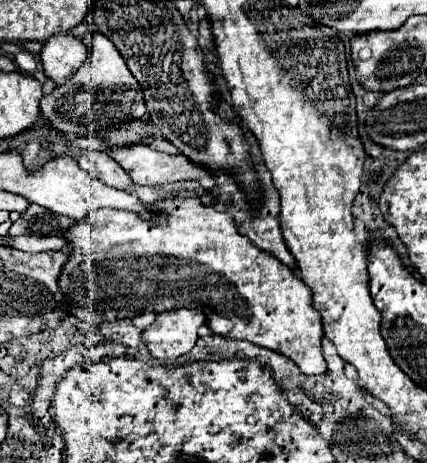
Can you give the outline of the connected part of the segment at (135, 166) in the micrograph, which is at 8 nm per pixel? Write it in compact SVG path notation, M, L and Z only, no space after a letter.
M86 136L85 149L88 148L107 151L131 175L131 179L135 183L139 183L139 185L167 185L167 183L175 183L175 181L183 181L183 179L195 179L205 189L211 189L215 185L215 175L211 173L211 169L195 165L193 161L189 161L183 155L167 155L167 153L153 151L149 145L143 145L143 143L139 143L139 145L127 145L127 147L114 150L111 149L109 143L103 141L100 137Z

